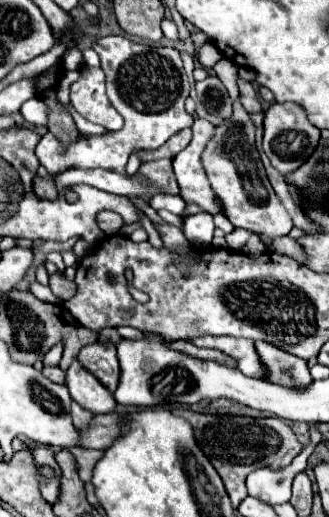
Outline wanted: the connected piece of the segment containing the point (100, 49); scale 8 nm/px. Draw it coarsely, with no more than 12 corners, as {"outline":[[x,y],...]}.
{"outline":[[99,38],[121,130],[63,146],[47,132],[37,158],[126,173],[157,149],[193,124],[175,48]]}

